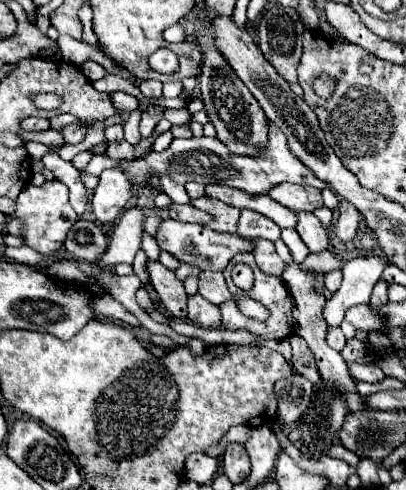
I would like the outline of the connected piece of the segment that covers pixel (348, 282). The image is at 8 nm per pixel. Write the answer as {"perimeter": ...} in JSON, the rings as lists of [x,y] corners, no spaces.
{"perimeter":[[[357,256],[343,266],[343,284],[325,304],[325,320],[329,326],[339,326],[347,308],[357,304],[369,304],[369,296],[387,260],[383,256]]]}

